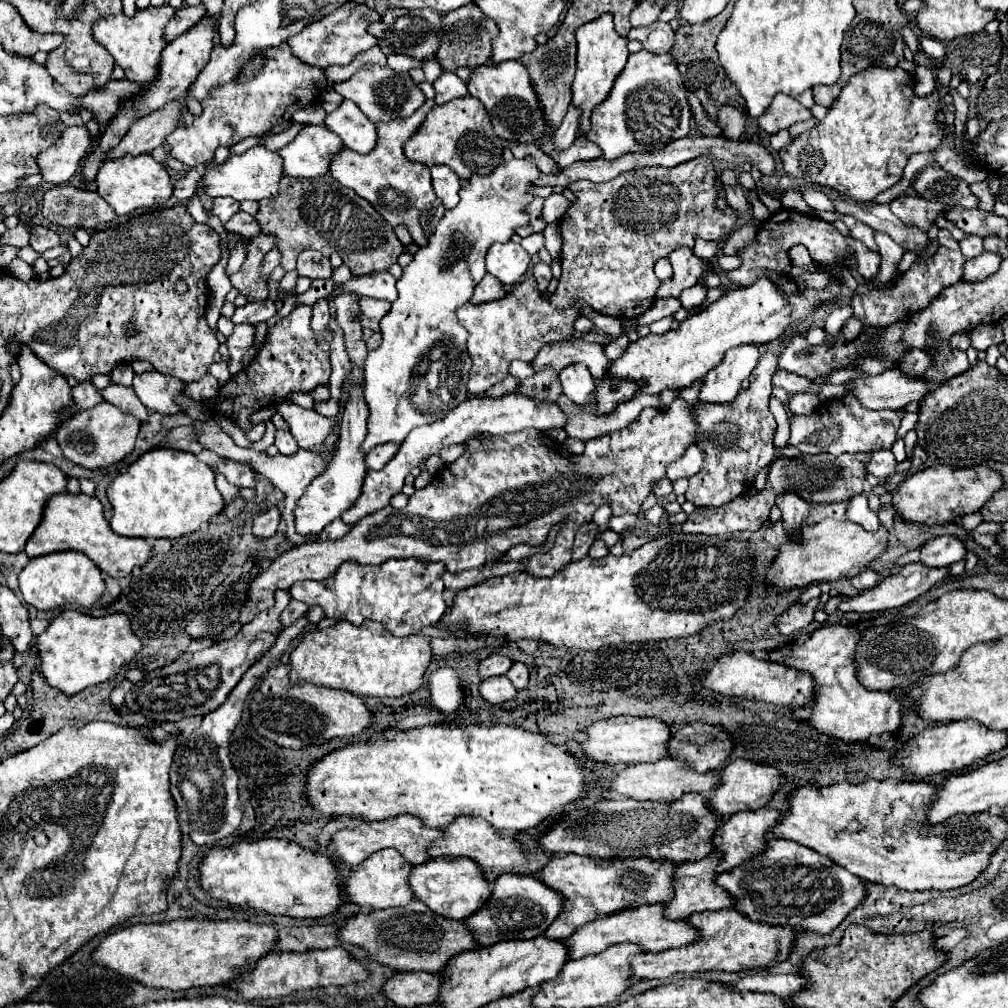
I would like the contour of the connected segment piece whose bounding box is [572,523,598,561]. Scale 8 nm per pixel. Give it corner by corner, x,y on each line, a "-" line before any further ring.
588,523
588,525
582,525
578,531
576,531
576,539
574,539
574,547
572,547
572,561
578,561
580,557
584,557
590,547
590,543
598,537
598,529
594,523

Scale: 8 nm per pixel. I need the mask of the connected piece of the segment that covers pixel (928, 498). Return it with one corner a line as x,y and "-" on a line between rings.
936,465
906,477
892,493
892,507
906,523
924,523
924,525
950,523
968,513
980,511
980,507
992,497
992,493
996,493
1002,487
1004,487
1002,477
984,465
968,469

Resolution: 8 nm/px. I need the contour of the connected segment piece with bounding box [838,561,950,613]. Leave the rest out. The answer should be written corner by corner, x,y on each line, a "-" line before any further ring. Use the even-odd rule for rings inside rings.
908,563
904,565
898,573
886,577
884,581
880,581
876,587
858,593
852,599
844,599
840,603
840,611
858,611
858,613
868,613
868,611
886,611
886,609
894,609
894,607
902,607
906,603
910,603
912,599
916,599
918,595
922,595
924,591
928,591
932,585
936,585
938,581
946,579
950,575
948,567
928,567
924,563

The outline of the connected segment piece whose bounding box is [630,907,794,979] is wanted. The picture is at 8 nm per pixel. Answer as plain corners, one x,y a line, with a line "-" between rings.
736,909
694,913
686,919
698,929
700,939
680,949
666,949
660,957
630,957
634,979
664,979
674,973
702,973
702,971
746,971
754,967
772,967
786,959
794,943
792,927
768,927
744,919

